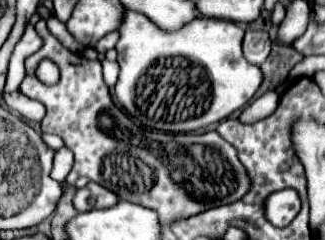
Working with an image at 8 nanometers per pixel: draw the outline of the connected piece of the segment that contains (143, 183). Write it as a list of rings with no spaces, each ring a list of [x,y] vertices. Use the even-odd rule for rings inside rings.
[[[43,18],[35,24],[35,30],[45,44],[25,60],[27,76],[19,90],[45,106],[47,112],[41,120],[41,130],[61,136],[65,146],[73,152],[75,164],[65,178],[67,184],[75,184],[77,178],[87,176],[91,182],[101,184],[119,198],[155,210],[161,224],[213,206],[237,202],[249,190],[249,178],[237,160],[235,148],[217,132],[169,134],[135,126],[113,104],[101,76],[99,60],[87,60],[85,56],[67,50],[47,30]],[[47,56],[61,68],[61,80],[55,86],[45,86],[35,76],[37,64]]]

